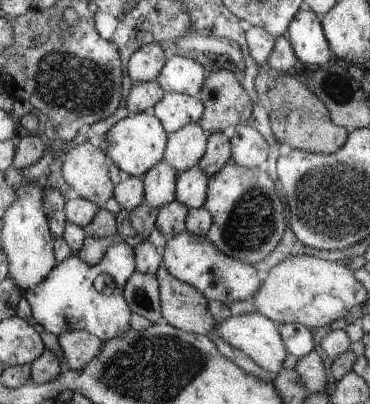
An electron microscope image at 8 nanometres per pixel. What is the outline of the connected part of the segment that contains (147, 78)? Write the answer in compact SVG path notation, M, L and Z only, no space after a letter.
M147 43L131 54L127 62L127 74L136 83L155 81L168 57L169 54L165 56L159 44Z

